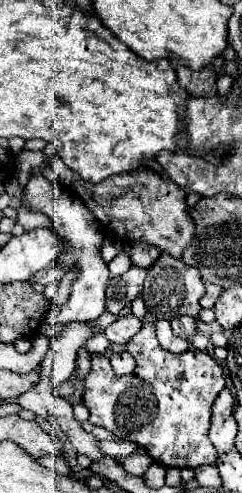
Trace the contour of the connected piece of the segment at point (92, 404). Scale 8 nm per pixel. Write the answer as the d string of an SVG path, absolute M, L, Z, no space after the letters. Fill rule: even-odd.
M143 323L141 331L133 341L125 345L117 345L117 349L109 349L101 355L91 355L91 371L89 375L89 405L91 411L91 423L101 425L109 429L113 435L123 437L139 437L139 445L151 455L159 465L165 467L201 467L201 465L213 465L217 461L217 451L213 443L209 441L209 413L213 407L213 401L223 391L223 371L219 363L209 357L205 351L185 351L183 355L175 355L169 351L163 351L157 337L155 337L155 325ZM113 351L129 351L137 367L129 375L115 375L110 364Z

